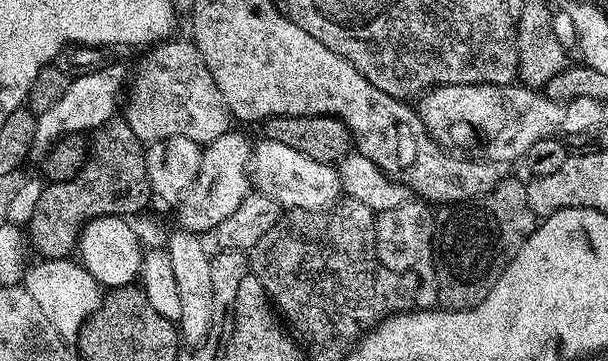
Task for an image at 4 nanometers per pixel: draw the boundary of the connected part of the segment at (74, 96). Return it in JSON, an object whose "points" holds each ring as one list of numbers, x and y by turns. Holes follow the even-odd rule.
{"points":[[115,64,104,66,90,76,71,79,61,99,52,108,47,109,46,112,42,112,37,117,31,157,36,160,43,158,50,147,59,138,66,137,67,134,96,132,107,127,104,125,111,120,112,113,115,110,117,113,118,107,121,105,122,91,125,86,124,70,120,66,115,66],[120,89,122,89,121,94]]}

